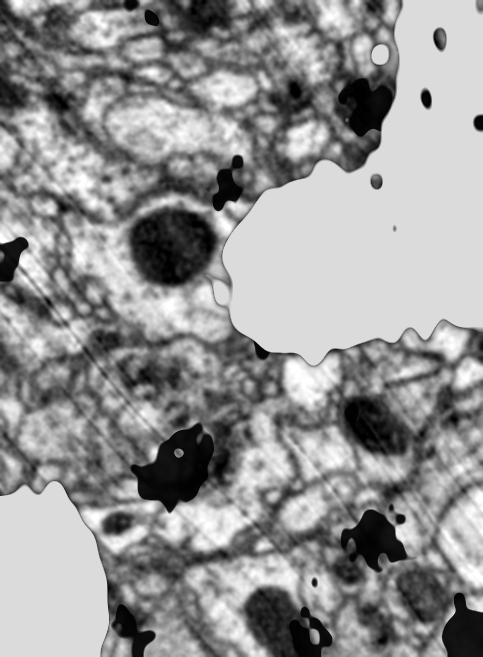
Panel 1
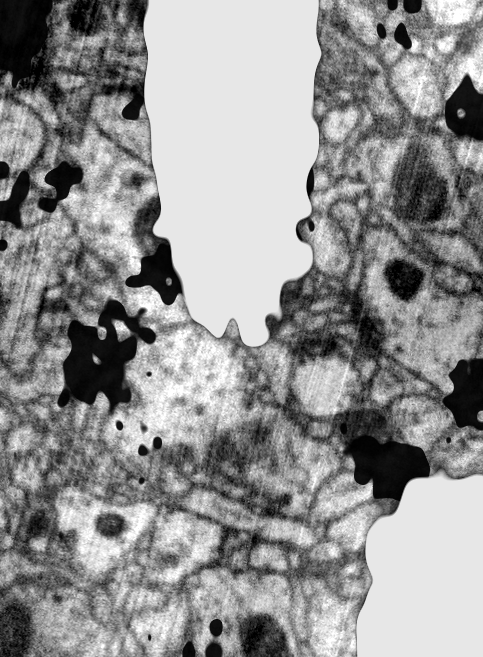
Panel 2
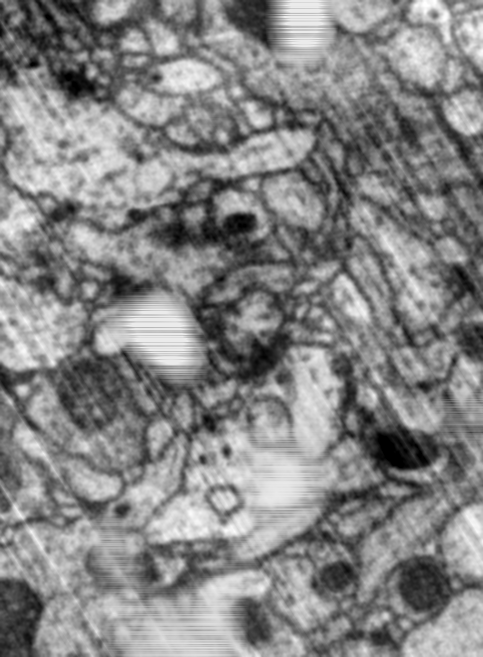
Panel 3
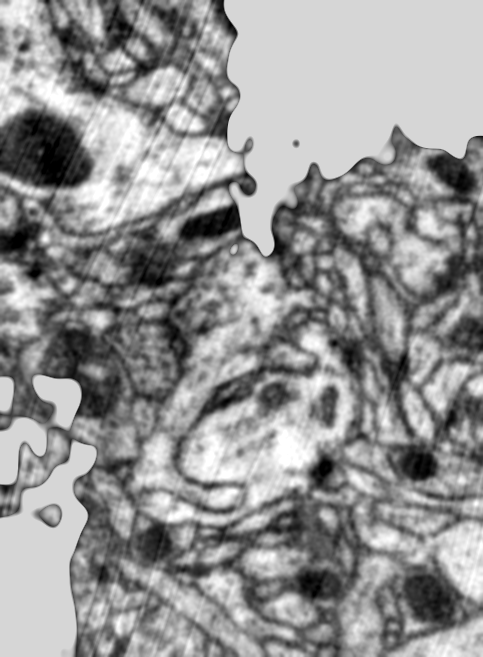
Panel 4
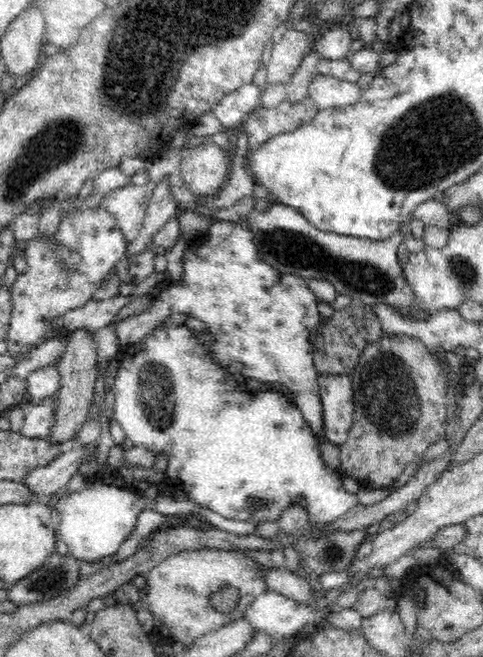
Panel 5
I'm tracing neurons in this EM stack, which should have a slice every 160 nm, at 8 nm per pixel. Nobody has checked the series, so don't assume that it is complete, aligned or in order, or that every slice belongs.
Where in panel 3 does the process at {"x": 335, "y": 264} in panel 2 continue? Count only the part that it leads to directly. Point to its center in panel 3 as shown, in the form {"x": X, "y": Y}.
{"x": 301, "y": 205}

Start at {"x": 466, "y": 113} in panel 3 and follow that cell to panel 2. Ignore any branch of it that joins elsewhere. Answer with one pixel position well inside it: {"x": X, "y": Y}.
{"x": 472, "y": 154}

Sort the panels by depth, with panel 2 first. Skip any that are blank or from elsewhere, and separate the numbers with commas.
2, 1, 3, 4, 5

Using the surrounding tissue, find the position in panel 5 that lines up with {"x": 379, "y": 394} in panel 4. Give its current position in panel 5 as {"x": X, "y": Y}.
{"x": 96, "y": 390}

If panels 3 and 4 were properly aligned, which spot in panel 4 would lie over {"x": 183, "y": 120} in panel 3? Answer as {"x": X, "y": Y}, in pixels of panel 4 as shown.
{"x": 186, "y": 123}

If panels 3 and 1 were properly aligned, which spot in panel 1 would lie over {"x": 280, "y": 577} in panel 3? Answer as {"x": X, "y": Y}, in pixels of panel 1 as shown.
{"x": 293, "y": 568}

